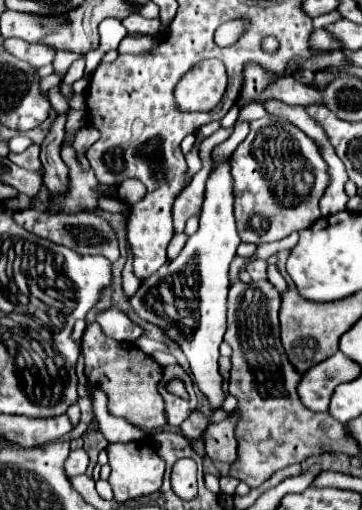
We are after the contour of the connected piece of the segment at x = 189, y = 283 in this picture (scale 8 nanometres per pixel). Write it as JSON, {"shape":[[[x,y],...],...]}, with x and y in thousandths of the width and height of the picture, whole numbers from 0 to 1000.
{"shape":[[[633,312],[605,316],[577,339],[566,394],[555,402],[550,453],[522,465],[506,496],[461,512],[439,531],[428,531],[390,567],[362,582],[362,602],[395,629],[439,637],[467,665],[483,665],[511,700],[522,704],[533,743],[544,747],[561,775],[577,782],[588,806],[610,802],[622,786],[616,739],[605,735],[605,676],[627,645],[622,606],[627,606],[627,567],[633,567],[633,516],[649,504],[666,469],[649,449],[644,425],[644,347]]]}

